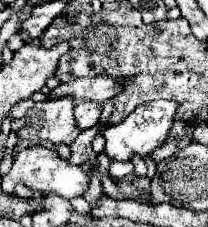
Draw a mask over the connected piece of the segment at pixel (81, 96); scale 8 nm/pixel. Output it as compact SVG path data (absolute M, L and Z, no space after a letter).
M107 74L95 76L95 78L79 78L67 84L59 84L55 90L51 90L49 98L65 98L71 96L75 104L85 102L85 100L95 100L95 102L105 102L123 90L121 80L115 80Z

